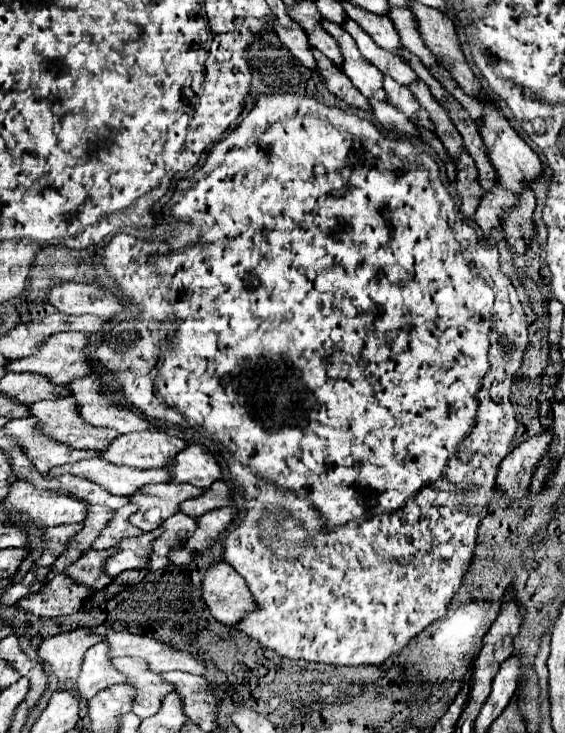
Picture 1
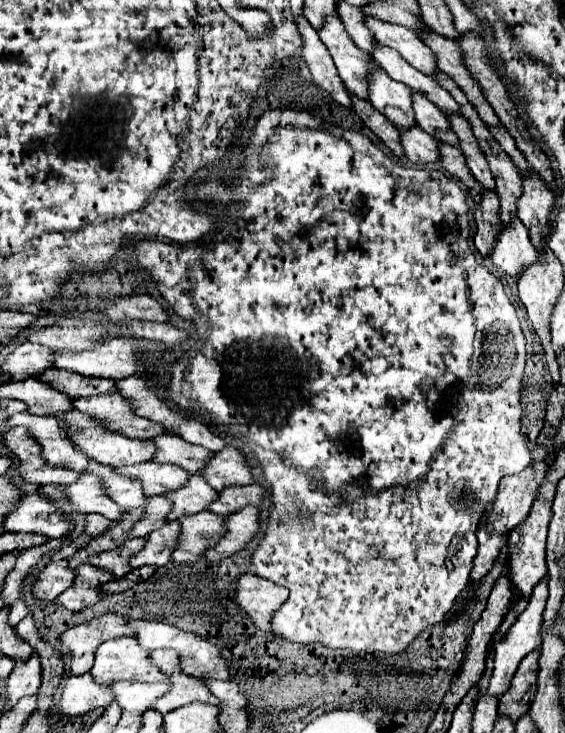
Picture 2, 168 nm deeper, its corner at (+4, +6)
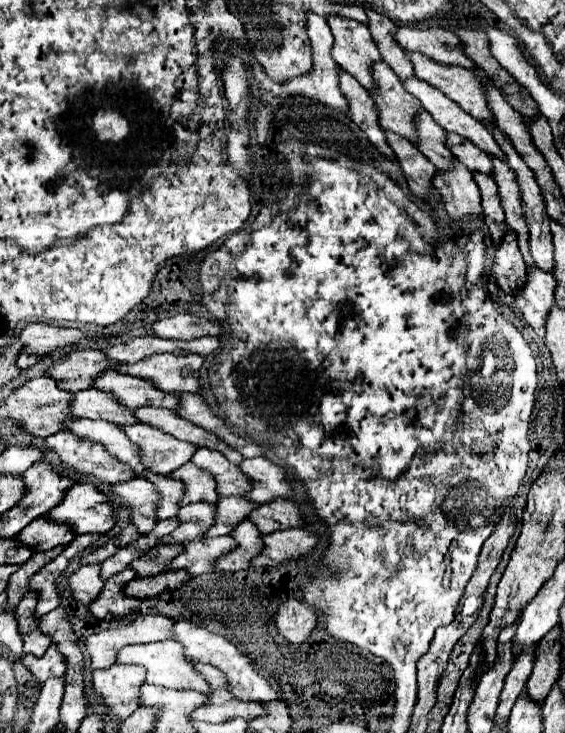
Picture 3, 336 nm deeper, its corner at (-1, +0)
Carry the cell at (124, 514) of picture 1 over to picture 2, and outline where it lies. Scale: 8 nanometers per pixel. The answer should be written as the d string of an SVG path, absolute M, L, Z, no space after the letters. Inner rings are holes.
M148 496L144 506L144 516L128 530L128 538L136 536L148 536L152 530L160 528L164 524L166 514L170 512L170 502L162 496Z

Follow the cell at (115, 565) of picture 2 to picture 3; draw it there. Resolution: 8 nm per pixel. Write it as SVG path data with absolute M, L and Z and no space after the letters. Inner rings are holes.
M157 544L153 552L147 552L137 560L137 564L131 564L131 568L137 572L137 576L157 576L165 570L169 570L169 562L181 554L181 544Z

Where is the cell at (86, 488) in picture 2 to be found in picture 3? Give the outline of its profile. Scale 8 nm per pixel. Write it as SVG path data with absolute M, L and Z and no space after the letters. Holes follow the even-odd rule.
M139 476L131 482L115 484L113 496L117 502L127 504L133 510L133 524L141 534L149 534L155 528L157 524L155 508L157 508L159 492L147 478Z

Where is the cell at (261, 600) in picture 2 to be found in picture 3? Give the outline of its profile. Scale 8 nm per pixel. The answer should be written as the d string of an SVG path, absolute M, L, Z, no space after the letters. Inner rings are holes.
M289 598L281 602L281 608L275 616L277 630L295 644L303 644L309 640L311 632L317 626L317 616L311 612L309 606L299 602L297 598Z

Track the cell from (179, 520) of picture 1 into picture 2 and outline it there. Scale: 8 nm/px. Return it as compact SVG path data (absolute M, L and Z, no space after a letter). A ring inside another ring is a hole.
M204 510L198 514L182 516L180 534L176 538L176 548L172 550L172 562L176 564L196 564L208 542L220 538L220 516Z

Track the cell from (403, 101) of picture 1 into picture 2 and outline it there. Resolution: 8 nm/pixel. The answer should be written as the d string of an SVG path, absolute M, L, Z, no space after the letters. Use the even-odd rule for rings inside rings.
M412 90L412 108L414 108L414 114L416 114L416 122L422 130L428 130L428 134L436 136L442 142L448 142L452 146L456 144L456 136L452 134L444 114L440 114L440 108L416 90Z

